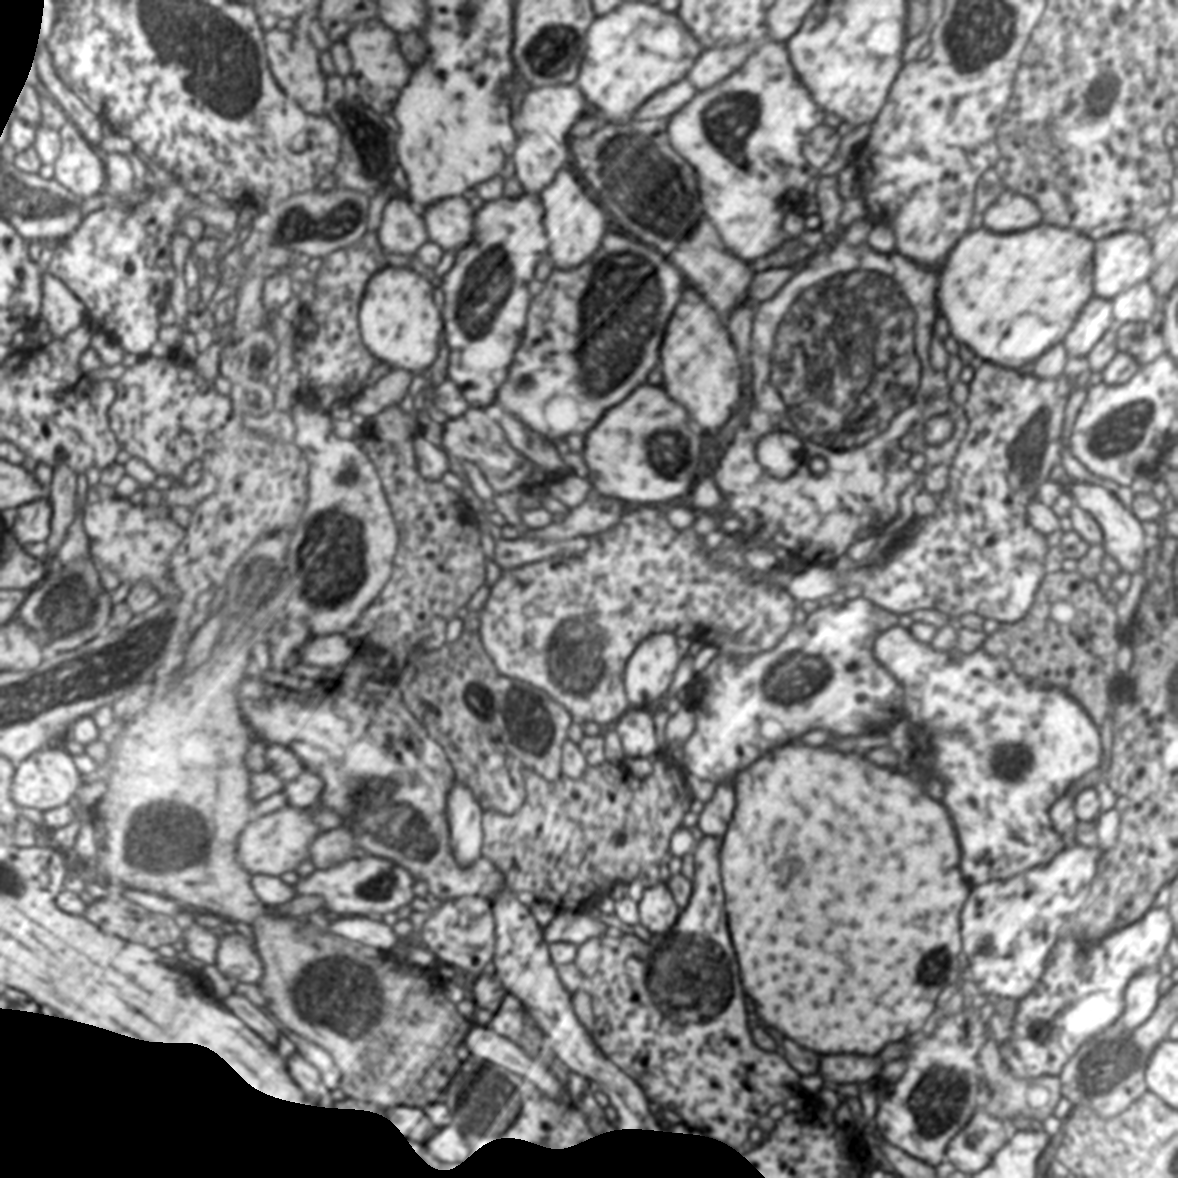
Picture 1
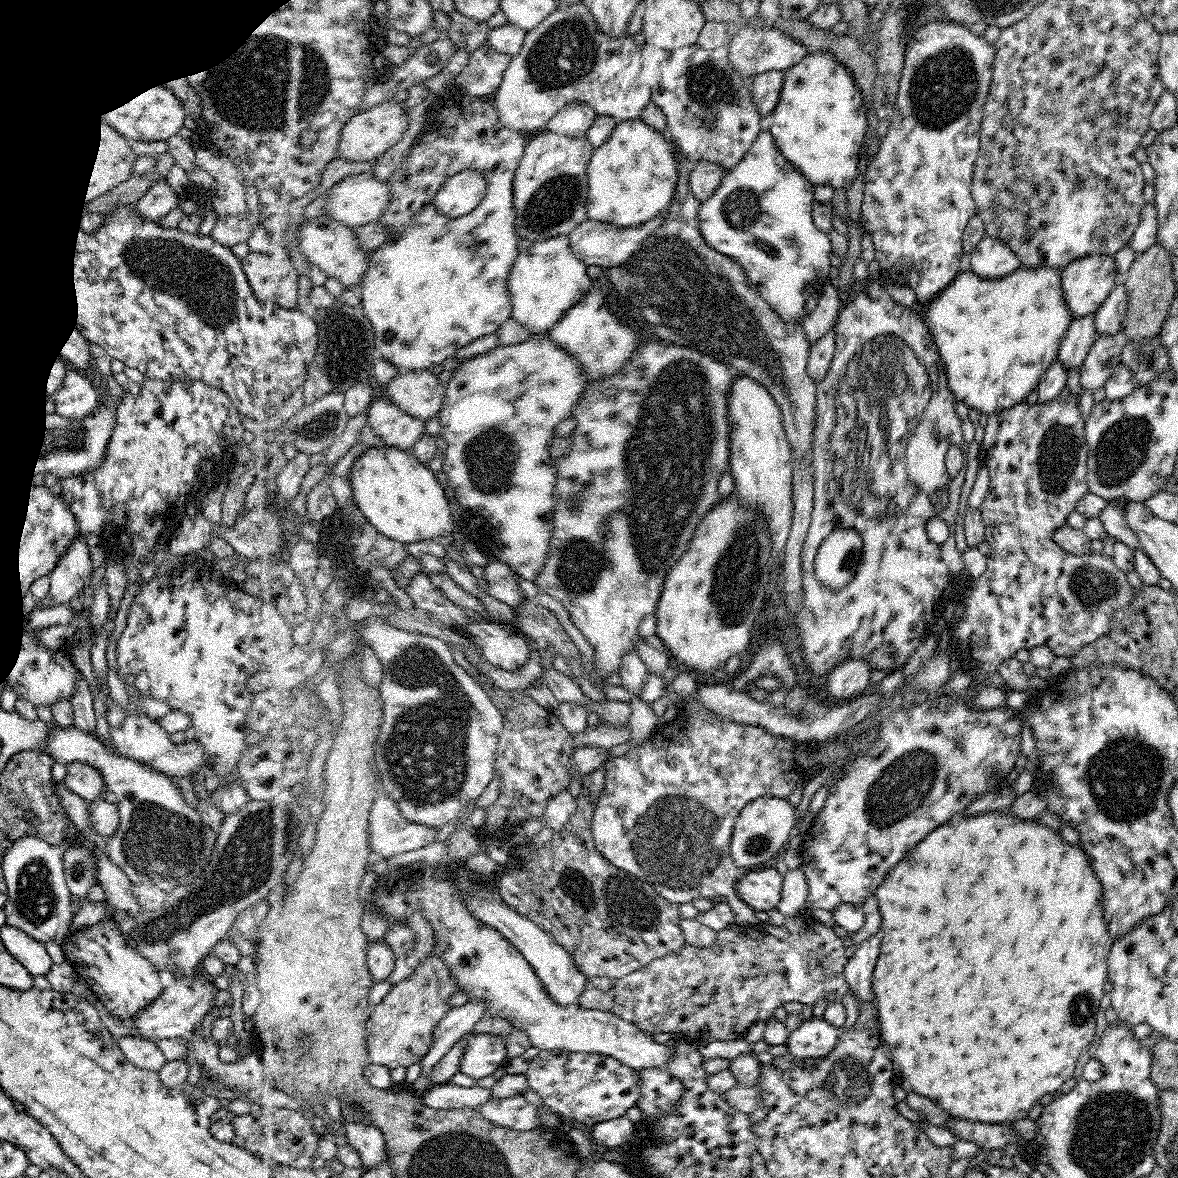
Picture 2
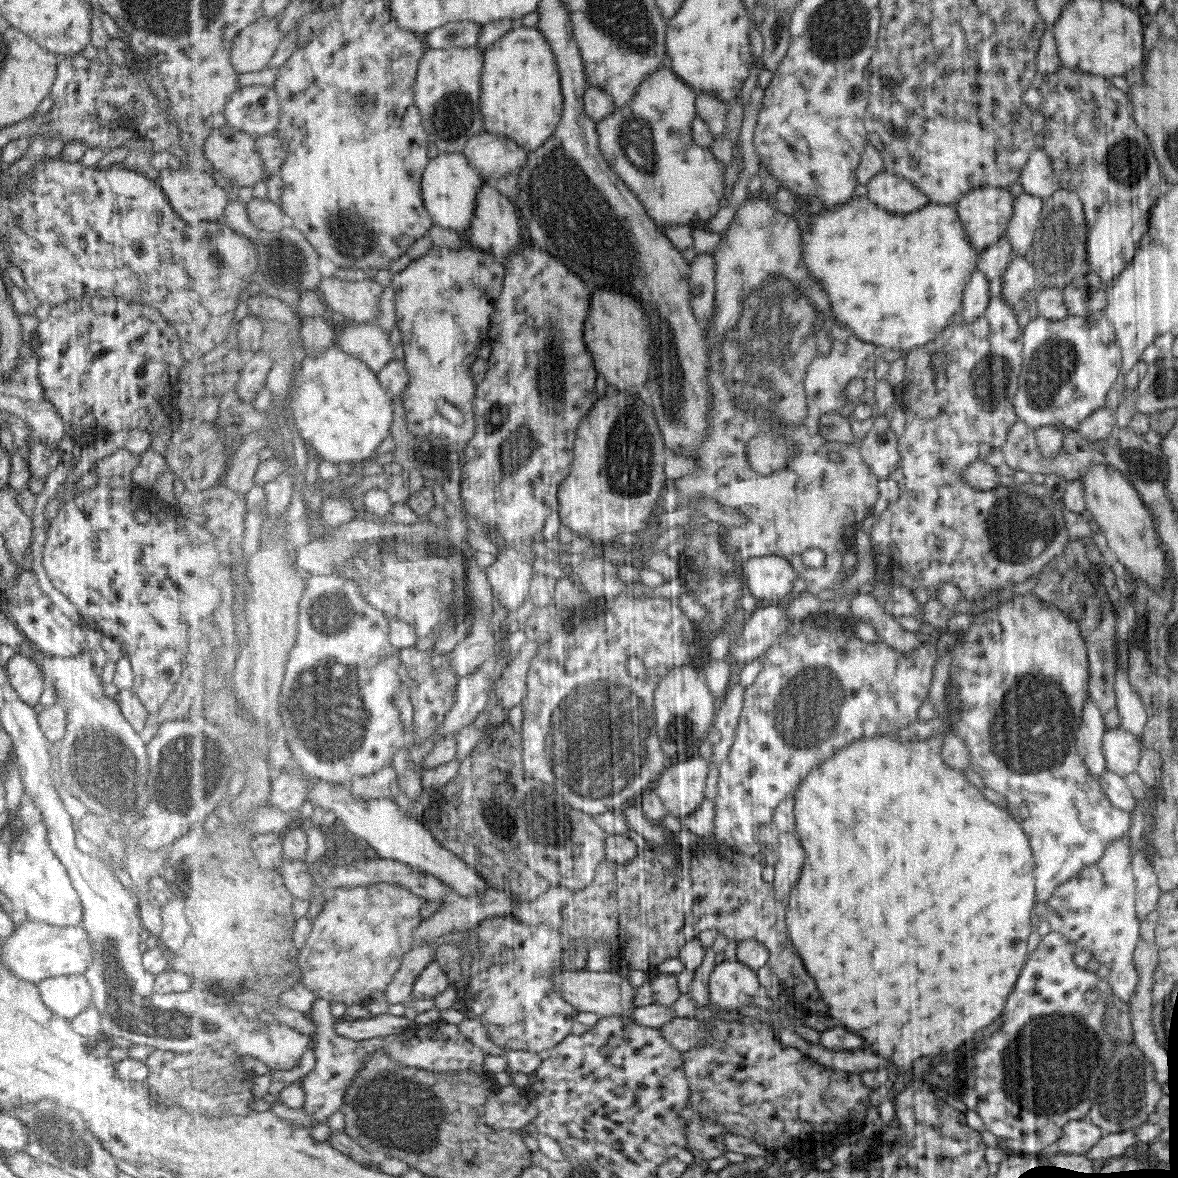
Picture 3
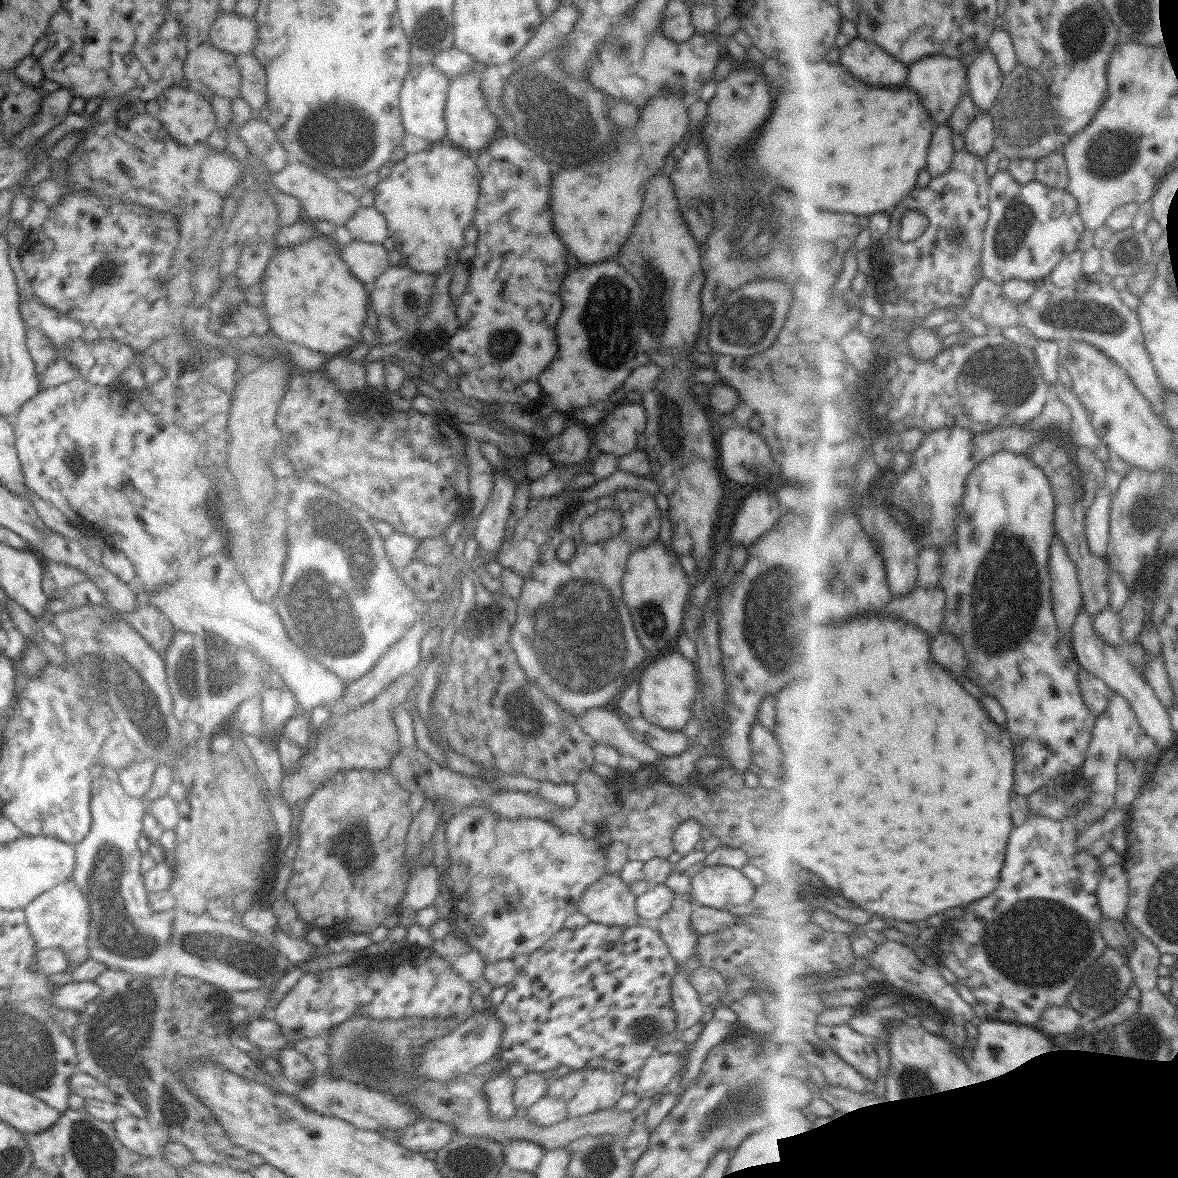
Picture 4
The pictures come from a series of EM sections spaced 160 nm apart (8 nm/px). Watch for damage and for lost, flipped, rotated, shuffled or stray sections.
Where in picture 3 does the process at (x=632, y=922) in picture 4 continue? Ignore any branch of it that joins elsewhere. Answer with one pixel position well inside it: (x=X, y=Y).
(x=608, y=994)

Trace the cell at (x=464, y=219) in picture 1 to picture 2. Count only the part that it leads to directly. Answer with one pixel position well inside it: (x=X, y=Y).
(x=419, y=395)

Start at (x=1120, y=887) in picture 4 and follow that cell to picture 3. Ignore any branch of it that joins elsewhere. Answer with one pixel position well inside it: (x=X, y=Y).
(x=1095, y=912)

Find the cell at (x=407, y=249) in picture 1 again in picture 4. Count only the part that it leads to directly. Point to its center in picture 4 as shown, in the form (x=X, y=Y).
(x=370, y=261)

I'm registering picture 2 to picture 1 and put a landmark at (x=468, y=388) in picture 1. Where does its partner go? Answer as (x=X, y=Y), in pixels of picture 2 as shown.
(x=520, y=568)

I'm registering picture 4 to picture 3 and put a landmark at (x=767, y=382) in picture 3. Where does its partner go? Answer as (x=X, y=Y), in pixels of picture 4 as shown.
(x=744, y=263)

